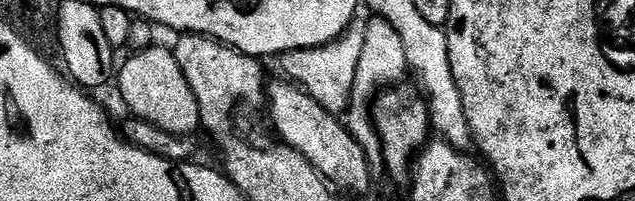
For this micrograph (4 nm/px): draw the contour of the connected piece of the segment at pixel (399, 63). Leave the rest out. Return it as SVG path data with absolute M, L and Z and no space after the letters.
M373 16L366 27L366 45L362 50L362 57L358 62L357 74L354 77L352 97L349 99L346 110L346 124L354 143L362 147L362 155L368 160L369 174L383 174L384 152L382 151L382 139L376 134L376 124L372 121L372 102L386 89L391 89L409 76L408 60L406 59L406 47L402 47L402 39L398 31L390 27L380 17Z

